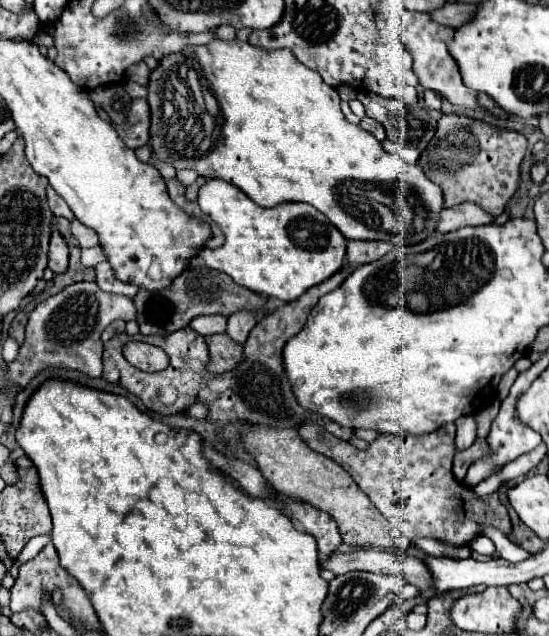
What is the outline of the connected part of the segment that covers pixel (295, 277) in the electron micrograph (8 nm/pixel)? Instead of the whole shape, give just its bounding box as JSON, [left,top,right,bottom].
[198,179,346,303]

